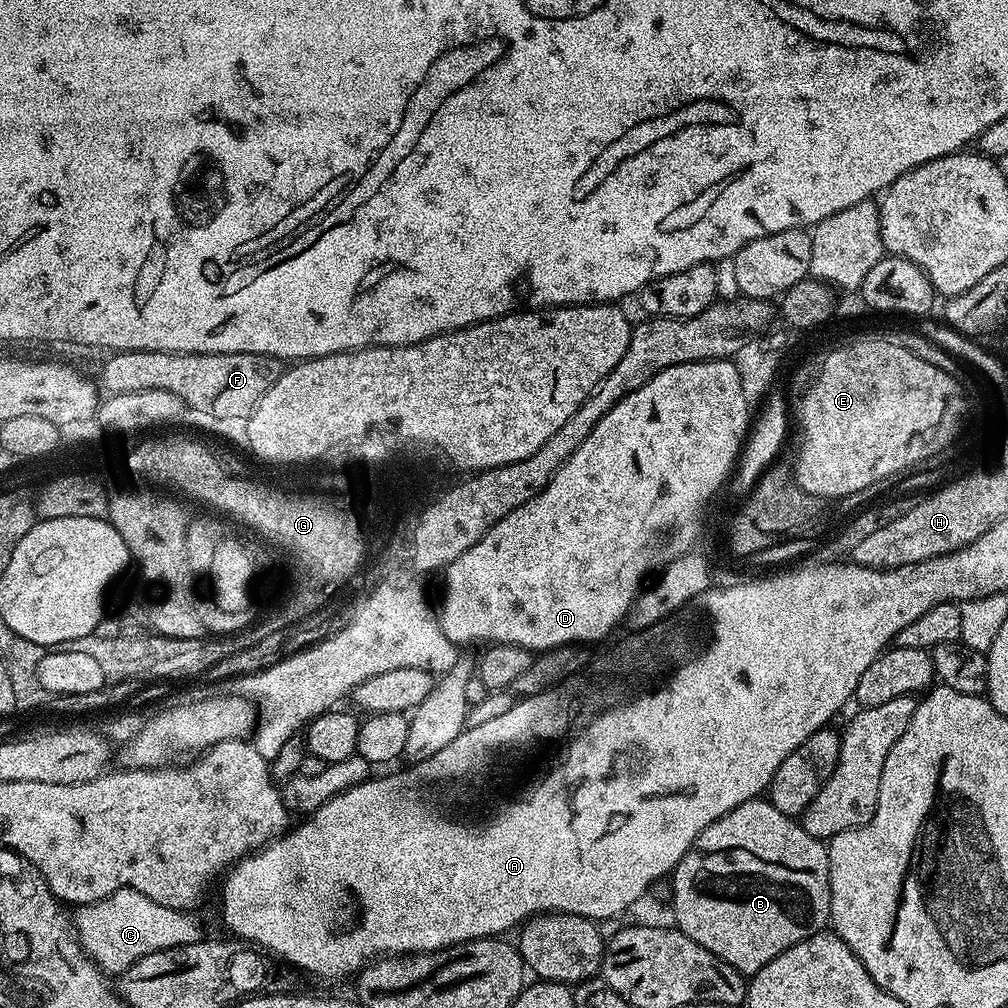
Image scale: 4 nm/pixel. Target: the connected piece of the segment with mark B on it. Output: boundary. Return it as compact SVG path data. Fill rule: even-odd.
M767 798L742 802L742 806L734 806L734 810L722 814L722 818L718 818L718 822L706 826L706 830L702 830L702 834L698 834L698 838L690 846L688 853L677 862L676 871L670 876L670 883L673 890L674 914L676 915L675 927L688 935L694 942L698 942L698 946L710 950L710 954L714 954L722 962L734 966L734 970L738 970L740 975L745 978L751 978L758 970L762 970L762 966L766 966L766 962L770 962L774 958L778 958L778 954L790 950L790 946L810 938L816 932L825 931L830 920L830 874L828 873L827 843L806 834L804 825L799 819L782 814L782 810L778 810Z

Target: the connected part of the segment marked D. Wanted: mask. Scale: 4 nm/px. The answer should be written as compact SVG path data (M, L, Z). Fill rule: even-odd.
M731 359L699 360L693 364L679 364L662 370L650 382L646 382L638 390L626 394L607 412L604 417L590 430L590 434L578 450L550 478L550 482L530 502L518 506L518 510L510 510L506 518L502 518L481 540L474 542L466 554L462 554L452 564L443 569L444 597L438 604L438 619L442 634L452 644L509 644L524 648L527 652L539 654L567 644L577 646L593 646L599 640L604 640L619 624L628 619L628 611L640 597L646 581L653 574L663 572L670 562L688 555L697 547L696 539L700 536L700 527L704 524L704 511L708 503L716 496L716 491L729 483L729 479L737 465L740 450L749 432L750 403L742 392L740 369Z

